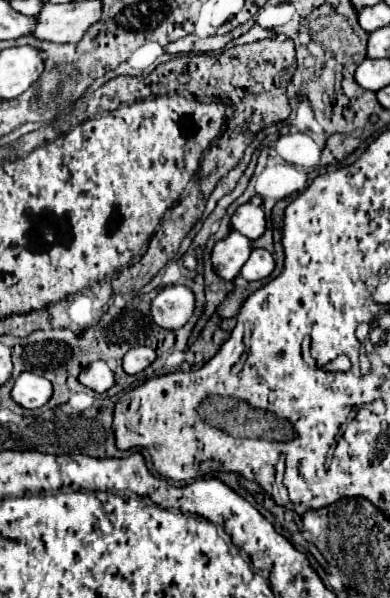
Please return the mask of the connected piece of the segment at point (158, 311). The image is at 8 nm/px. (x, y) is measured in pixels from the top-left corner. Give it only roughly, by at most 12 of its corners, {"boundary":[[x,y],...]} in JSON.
{"boundary":[[186,286],[162,288],[150,304],[160,328],[182,328],[194,312]]}

